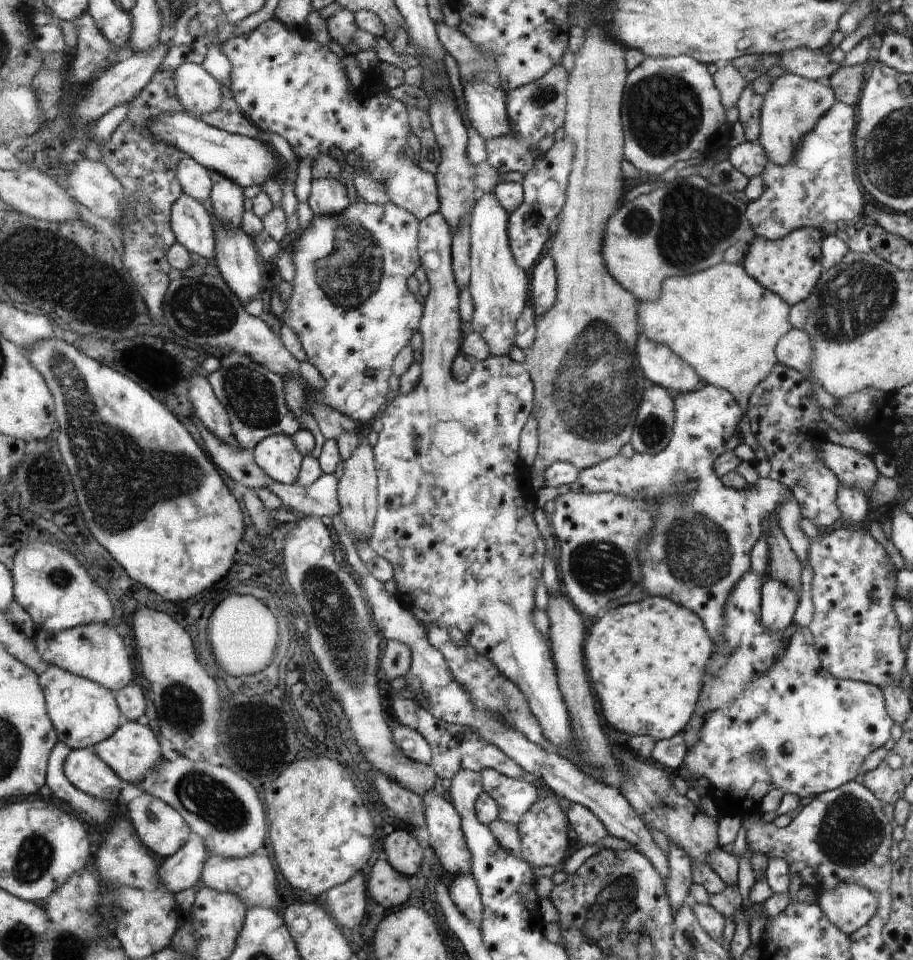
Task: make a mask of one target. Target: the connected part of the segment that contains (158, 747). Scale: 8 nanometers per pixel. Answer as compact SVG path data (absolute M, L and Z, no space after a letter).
M125 719L121 730L112 738L105 740L96 747L97 753L114 771L132 785L144 782L162 762L163 738L150 728L149 725L142 725L138 721Z

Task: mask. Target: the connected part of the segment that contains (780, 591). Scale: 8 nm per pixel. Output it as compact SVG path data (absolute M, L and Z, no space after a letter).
M770 578L762 592L761 621L764 628L784 632L793 623L793 616L799 606L796 592L782 582Z

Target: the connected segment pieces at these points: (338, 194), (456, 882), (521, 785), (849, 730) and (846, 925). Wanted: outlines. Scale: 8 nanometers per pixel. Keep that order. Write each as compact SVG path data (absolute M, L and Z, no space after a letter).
M335 178L312 180L308 206L314 214L340 214L350 204L345 184Z
M458 874L452 877L449 885L450 898L454 900L456 908L474 924L482 922L484 909L481 902L481 890L474 881L473 874Z
M493 769L482 770L480 780L483 792L496 802L498 820L517 826L520 818L532 808L538 798L538 788L534 783L503 776Z
M799 626L788 640L788 647L784 650L782 658L764 674L760 674L758 678L754 678L744 690L742 694L726 708L718 708L714 713L710 713L705 719L702 728L700 728L700 736L696 740L696 744L692 748L688 748L683 764L684 772L679 772L680 776L686 774L686 778L698 779L701 777L708 780L709 788L707 789L707 796L716 804L718 812L722 817L734 816L741 820L749 819L753 815L761 812L761 802L763 797L772 789L782 790L782 792L789 794L796 794L800 796L823 794L830 790L842 787L844 784L854 781L864 758L874 752L876 748L884 746L890 738L890 728L892 728L892 717L886 709L886 698L884 692L877 685L867 684L860 681L844 680L834 677L821 664L820 653L813 643L812 630L806 626Z
M843 882L830 892L823 892L818 900L817 905L825 912L826 918L850 935L864 927L878 908L878 900L872 890L850 882Z

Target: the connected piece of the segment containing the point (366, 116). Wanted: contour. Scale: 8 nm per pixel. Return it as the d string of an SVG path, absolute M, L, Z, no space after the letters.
M274 19L262 22L250 34L230 38L223 50L232 62L232 89L242 112L246 112L246 116L262 131L285 138L299 159L310 158L314 162L320 154L329 154L332 146L339 147L344 154L360 158L359 172L368 173L380 182L388 201L413 213L419 222L439 211L435 176L422 170L419 160L410 153L410 136L414 136L410 128L410 104L406 104L406 100L398 100L390 88L370 94L370 99L363 90L351 91L348 88L347 59L338 58L326 46L309 36L301 36L298 29L286 28Z

